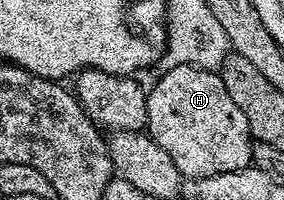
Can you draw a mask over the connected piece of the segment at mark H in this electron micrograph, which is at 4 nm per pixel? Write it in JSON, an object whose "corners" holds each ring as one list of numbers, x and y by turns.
{"corners":[[178,65,163,72,148,91,147,134,174,161,185,180,234,173,249,166,254,142,246,113,226,93,219,74,201,67]]}

